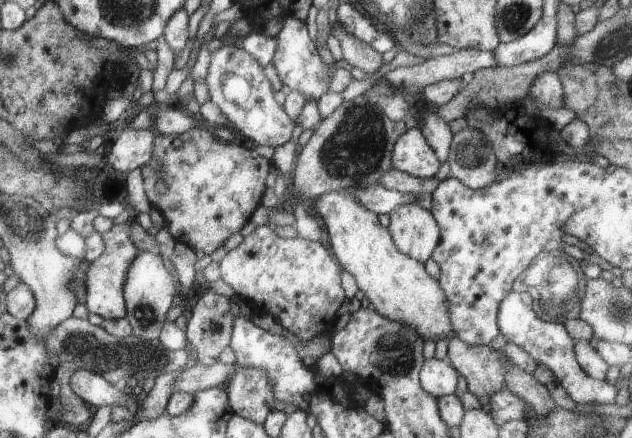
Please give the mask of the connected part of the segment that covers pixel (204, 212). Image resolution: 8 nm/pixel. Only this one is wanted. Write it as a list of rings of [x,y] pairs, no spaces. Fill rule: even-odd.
[[[199,127],[183,134],[158,134],[154,150],[151,162],[141,169],[150,205],[162,214],[175,241],[210,255],[250,220],[265,192],[271,161],[251,156],[251,148],[241,148],[241,144],[217,142],[210,132]],[[158,180],[167,184],[163,195],[155,192]]]

